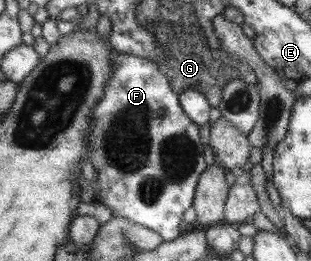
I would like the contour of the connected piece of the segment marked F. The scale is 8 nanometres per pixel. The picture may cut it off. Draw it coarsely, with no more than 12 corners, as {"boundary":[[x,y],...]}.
{"boundary":[[116,53],[91,112],[96,201],[179,237],[207,170],[159,67]]}

